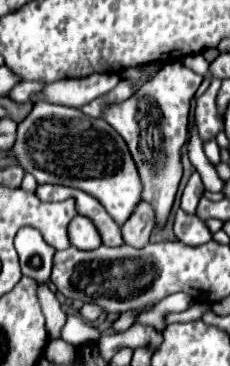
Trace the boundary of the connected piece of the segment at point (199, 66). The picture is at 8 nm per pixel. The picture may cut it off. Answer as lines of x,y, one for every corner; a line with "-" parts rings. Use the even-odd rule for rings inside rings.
198,53
198,55
188,55
188,57
184,57
182,61
180,61
184,67
188,67
188,69
192,69
192,71
196,71
196,73
200,73
200,75
208,75
208,61

